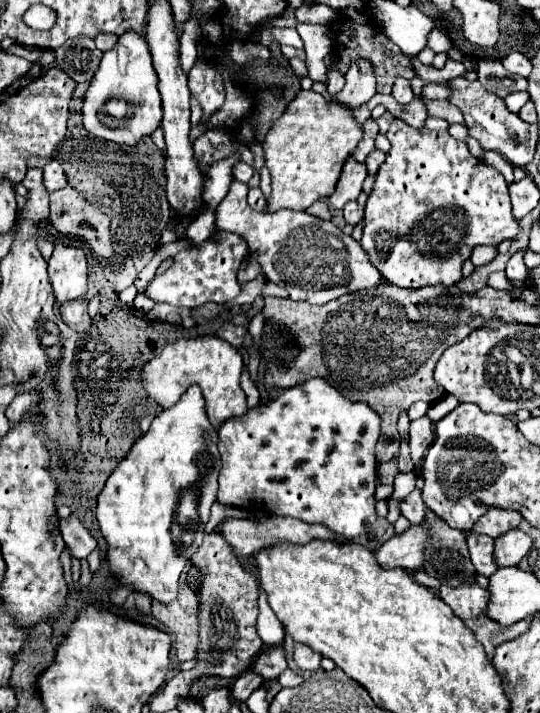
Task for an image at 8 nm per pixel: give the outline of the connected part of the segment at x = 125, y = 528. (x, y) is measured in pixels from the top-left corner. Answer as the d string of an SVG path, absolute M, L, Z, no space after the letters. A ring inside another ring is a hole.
M193 385L171 409L155 417L151 429L109 475L99 493L95 515L99 531L107 541L109 571L119 585L145 593L149 599L165 605L177 597L179 575L203 543L203 525L209 521L209 509L217 497L217 475L221 469L217 441L217 429L209 423L203 409L201 389ZM185 493L197 495L199 513L195 539L187 547L173 539L177 507Z

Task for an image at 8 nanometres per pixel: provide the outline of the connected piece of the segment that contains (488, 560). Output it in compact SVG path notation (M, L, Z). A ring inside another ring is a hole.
M467 533L467 543L469 543L469 553L471 553L471 563L475 565L477 573L481 575L493 575L497 571L495 559L493 559L493 539L487 535L475 535Z

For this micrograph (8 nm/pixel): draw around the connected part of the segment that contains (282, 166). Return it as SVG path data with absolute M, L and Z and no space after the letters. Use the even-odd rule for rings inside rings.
M299 91L261 143L273 189L267 199L267 213L283 207L305 211L317 199L329 197L335 191L345 159L353 153L361 137L363 129L355 123L351 109L337 101L329 103L319 93Z

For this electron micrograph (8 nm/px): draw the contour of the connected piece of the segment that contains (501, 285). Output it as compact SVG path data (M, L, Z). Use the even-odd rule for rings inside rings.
M503 271L491 273L491 275L487 277L487 285L489 285L489 287L493 287L493 289L503 289L503 291L511 289L511 285L509 285L509 281L507 281L507 277L505 277L505 273L503 273Z

